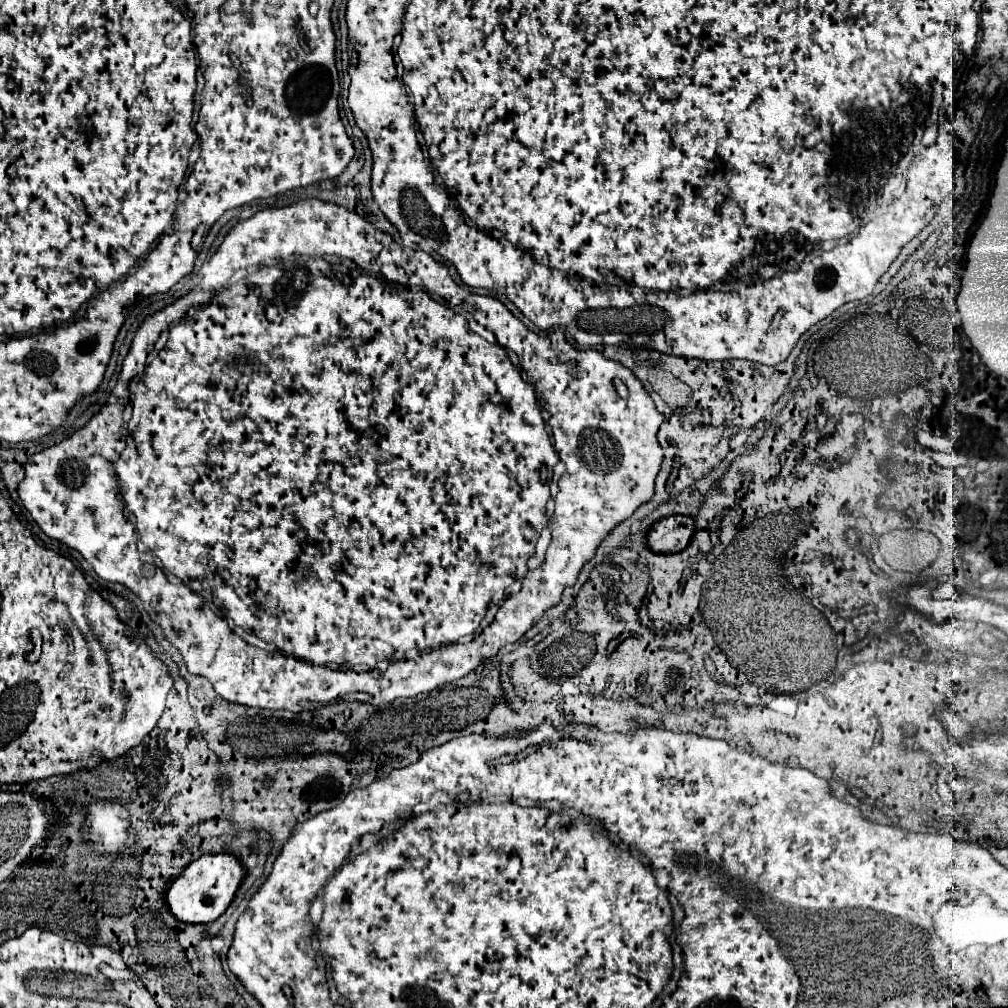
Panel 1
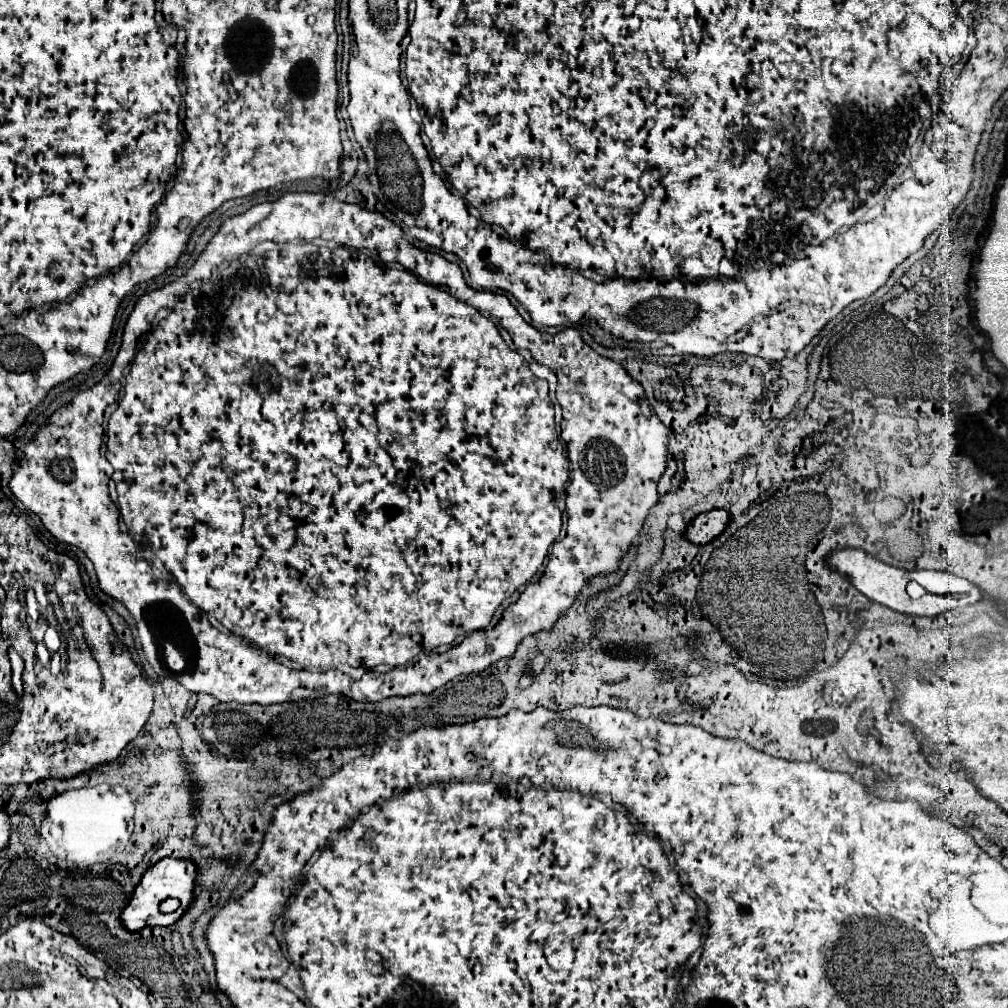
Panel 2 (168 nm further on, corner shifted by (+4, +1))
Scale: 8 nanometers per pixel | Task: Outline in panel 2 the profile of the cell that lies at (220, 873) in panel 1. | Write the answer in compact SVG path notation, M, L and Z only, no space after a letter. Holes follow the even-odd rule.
M163 858L157 864L153 864L143 874L141 882L135 886L135 890L129 898L129 904L123 908L123 912L119 916L121 926L127 928L129 932L137 932L145 926L171 926L171 924L175 924L195 900L195 896L193 896L195 870L197 870L197 866L191 860L177 860L177 858ZM167 898L177 898L181 902L181 906L173 914L161 914L159 912L159 904Z

